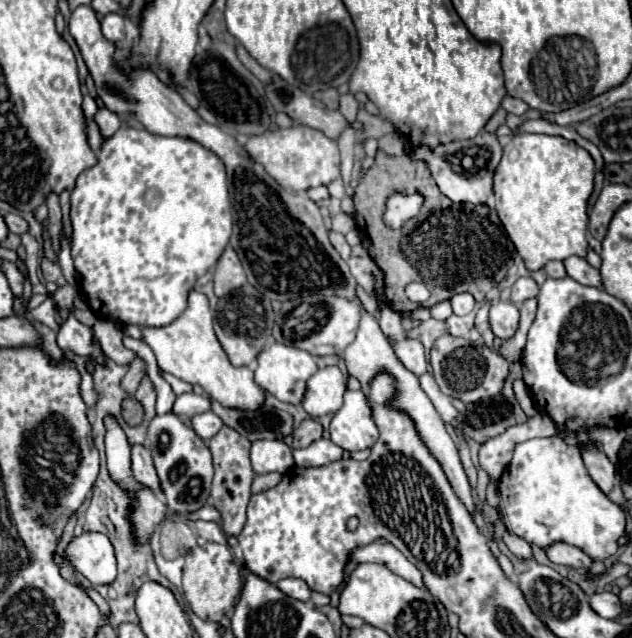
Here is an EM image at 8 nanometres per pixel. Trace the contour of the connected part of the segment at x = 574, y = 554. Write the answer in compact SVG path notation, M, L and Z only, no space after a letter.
M555 544L551 546L551 550L545 550L549 560L555 564L563 564L567 568L575 568L575 570L589 570L593 564L593 558L587 556L583 550L569 546L569 544Z

